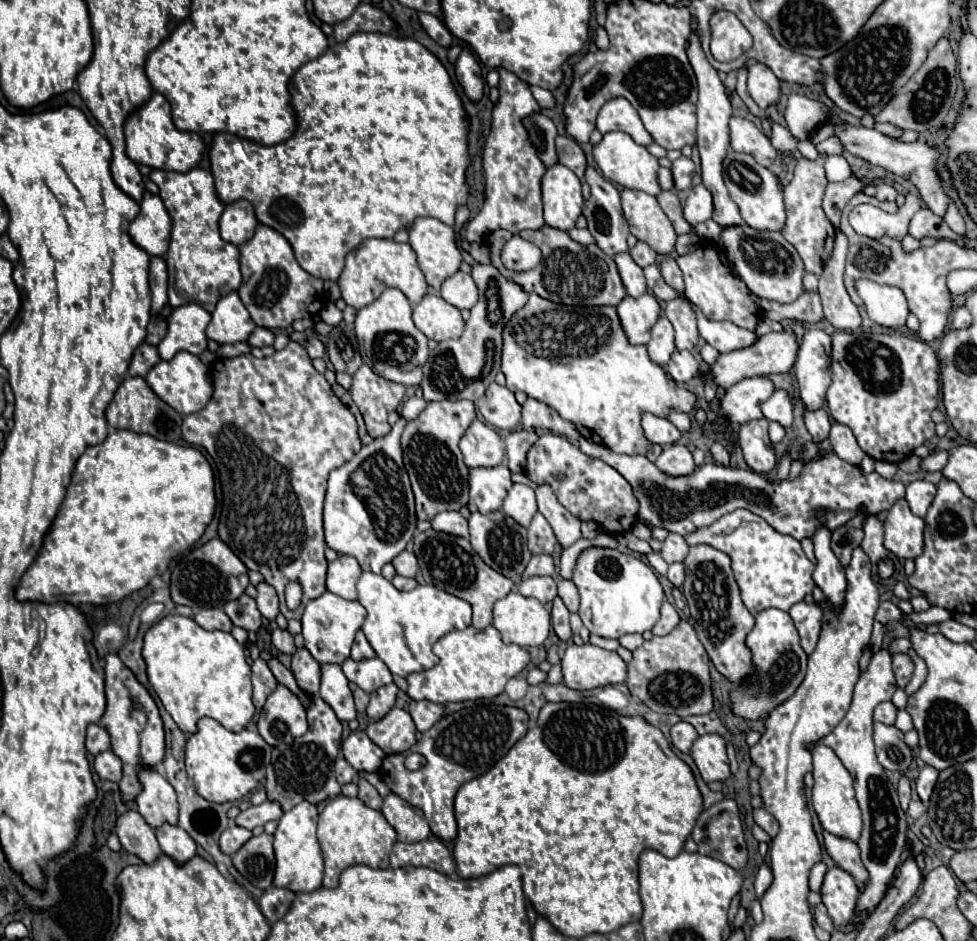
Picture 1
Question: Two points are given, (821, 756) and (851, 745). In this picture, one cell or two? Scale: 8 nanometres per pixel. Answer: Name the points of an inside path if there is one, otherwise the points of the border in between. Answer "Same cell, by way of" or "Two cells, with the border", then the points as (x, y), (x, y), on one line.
Two cells, with the border (811, 750), (821, 744), (827, 745), (836, 752), (844, 767), (848, 769), (849, 774), (852, 774), (855, 796), (861, 811), (863, 826)

